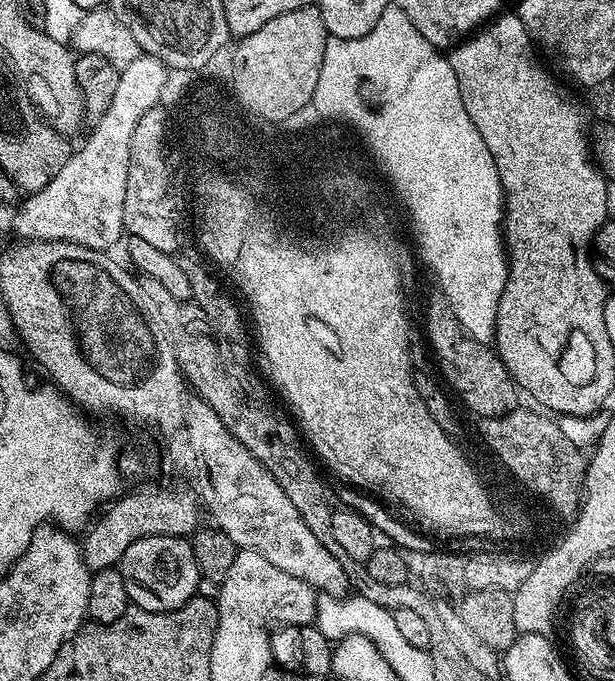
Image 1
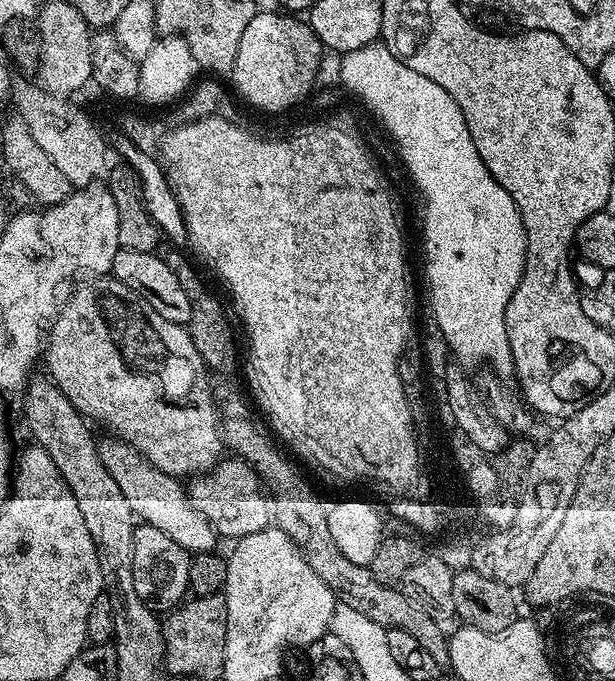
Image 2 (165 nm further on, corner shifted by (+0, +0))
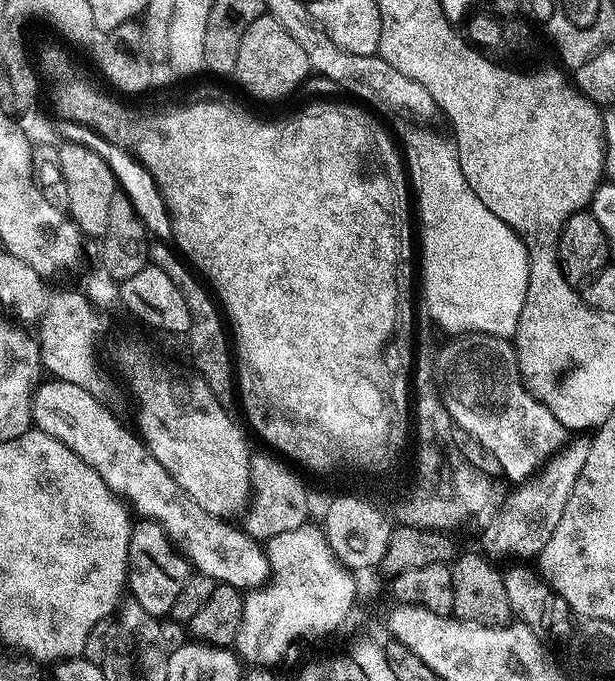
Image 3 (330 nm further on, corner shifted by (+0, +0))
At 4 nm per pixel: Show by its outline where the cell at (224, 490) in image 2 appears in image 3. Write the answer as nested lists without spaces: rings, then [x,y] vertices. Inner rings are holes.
[[[253,455],[250,460],[252,490],[250,503],[246,509],[246,517],[248,516],[246,531],[257,542],[267,542],[278,534],[286,534],[286,530],[298,530],[298,526],[307,524],[310,520],[307,486],[291,472],[293,469],[283,459],[272,456]]]

